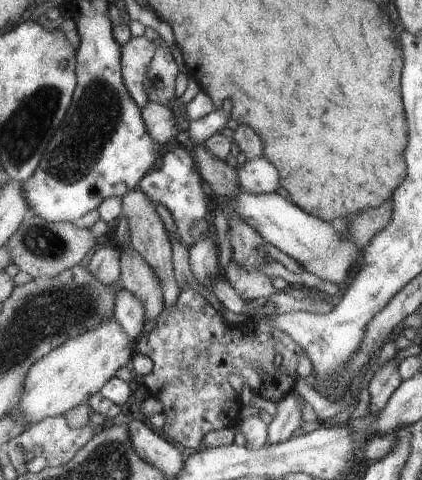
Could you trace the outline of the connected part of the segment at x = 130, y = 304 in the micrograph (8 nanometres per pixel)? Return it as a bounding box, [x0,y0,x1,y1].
[114,287,146,339]

